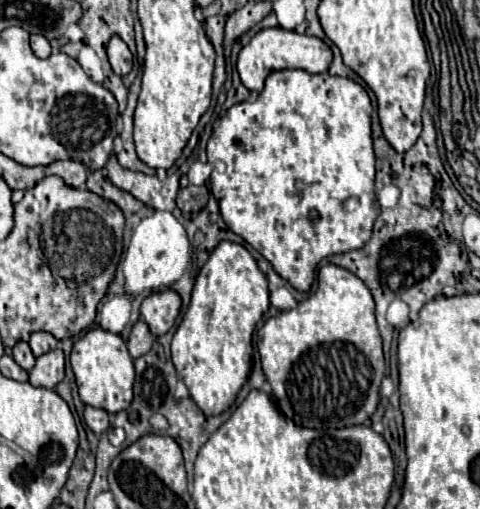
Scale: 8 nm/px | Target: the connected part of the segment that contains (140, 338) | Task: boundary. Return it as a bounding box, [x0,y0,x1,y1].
[127,319,155,359]

